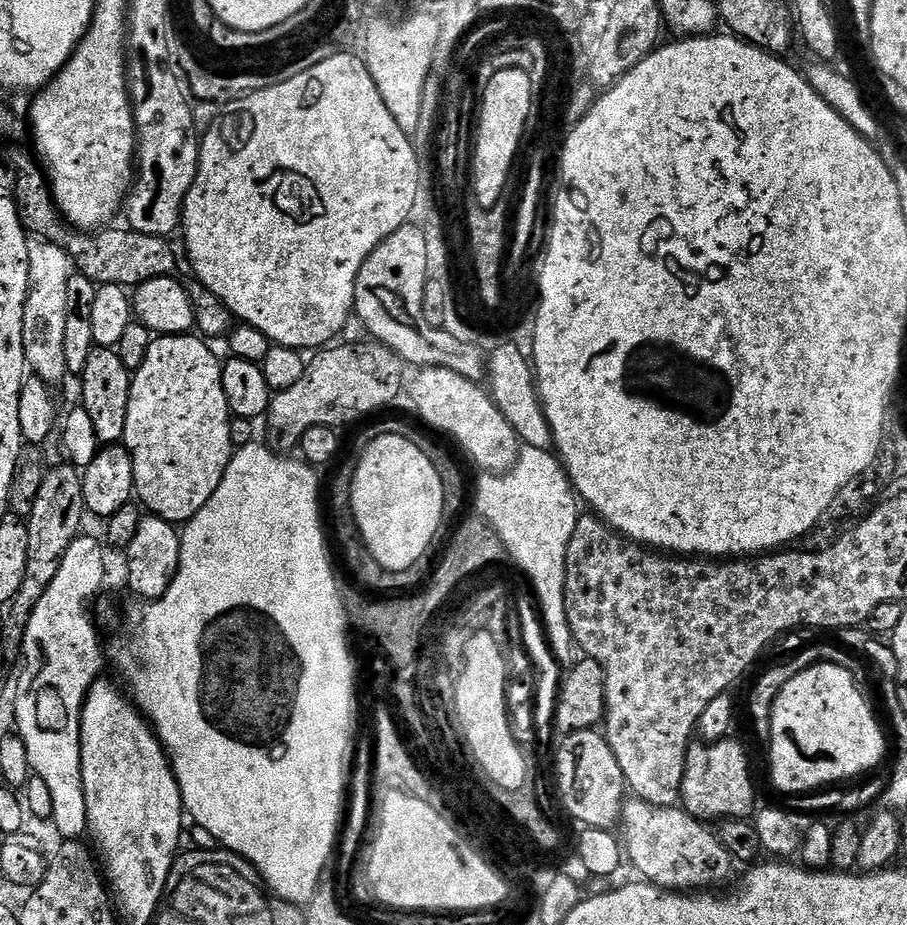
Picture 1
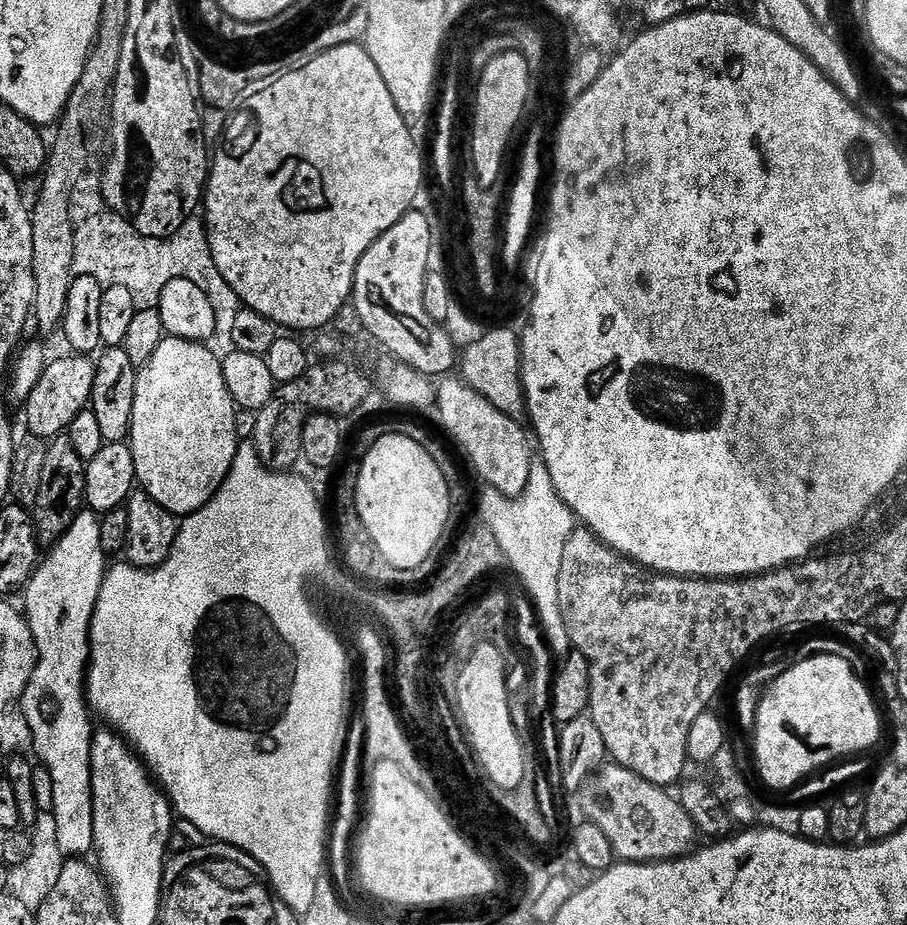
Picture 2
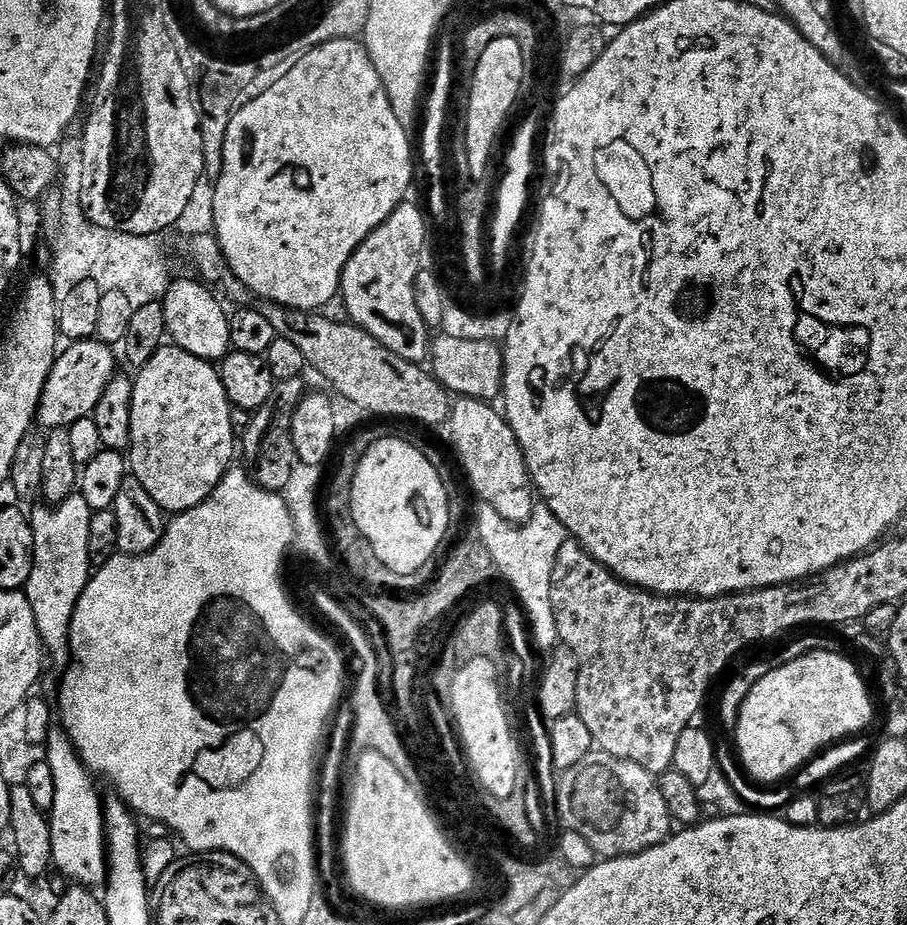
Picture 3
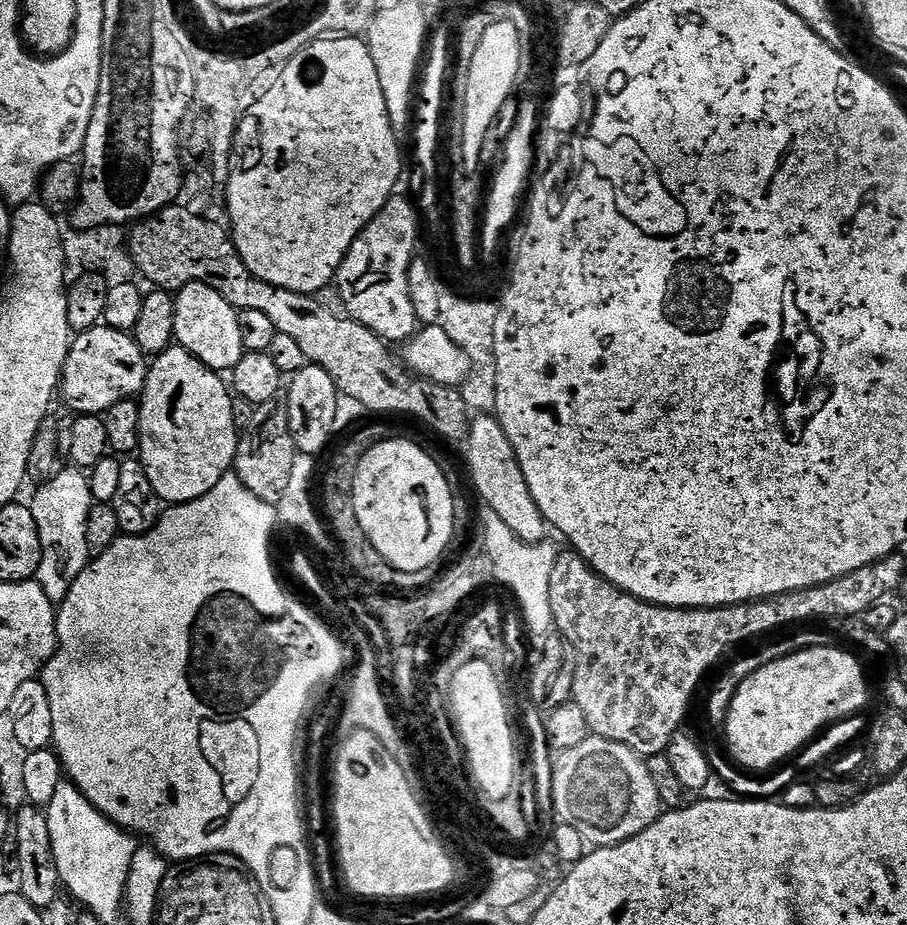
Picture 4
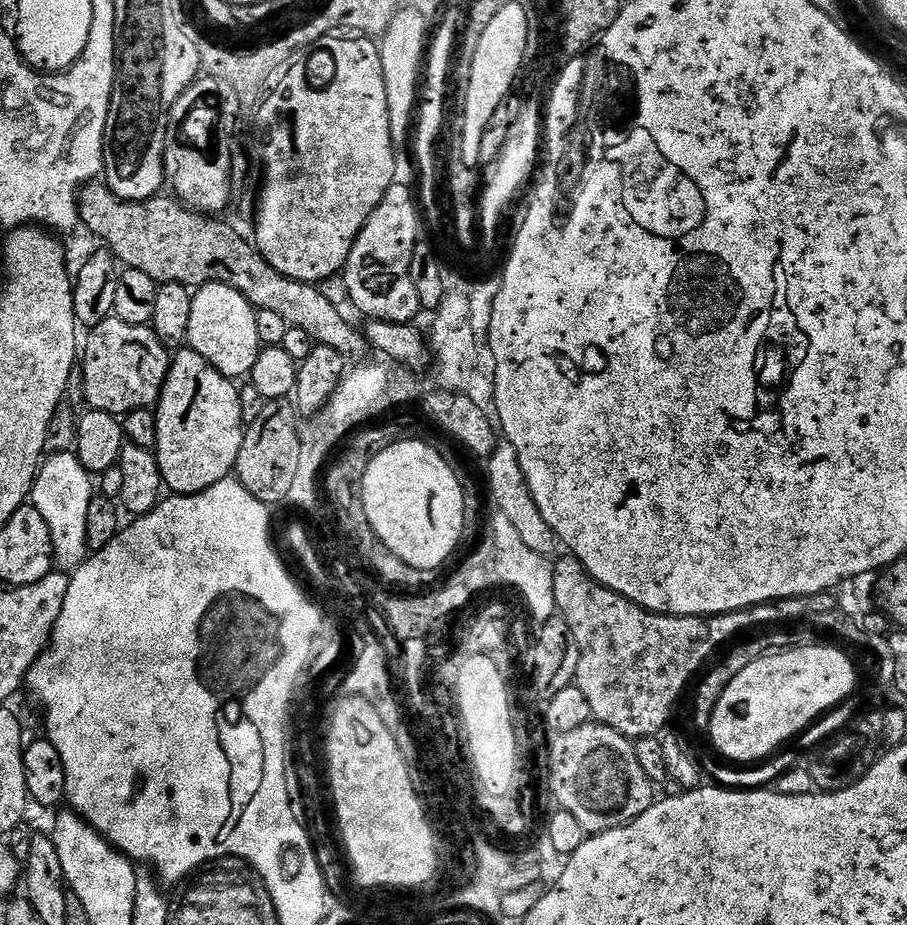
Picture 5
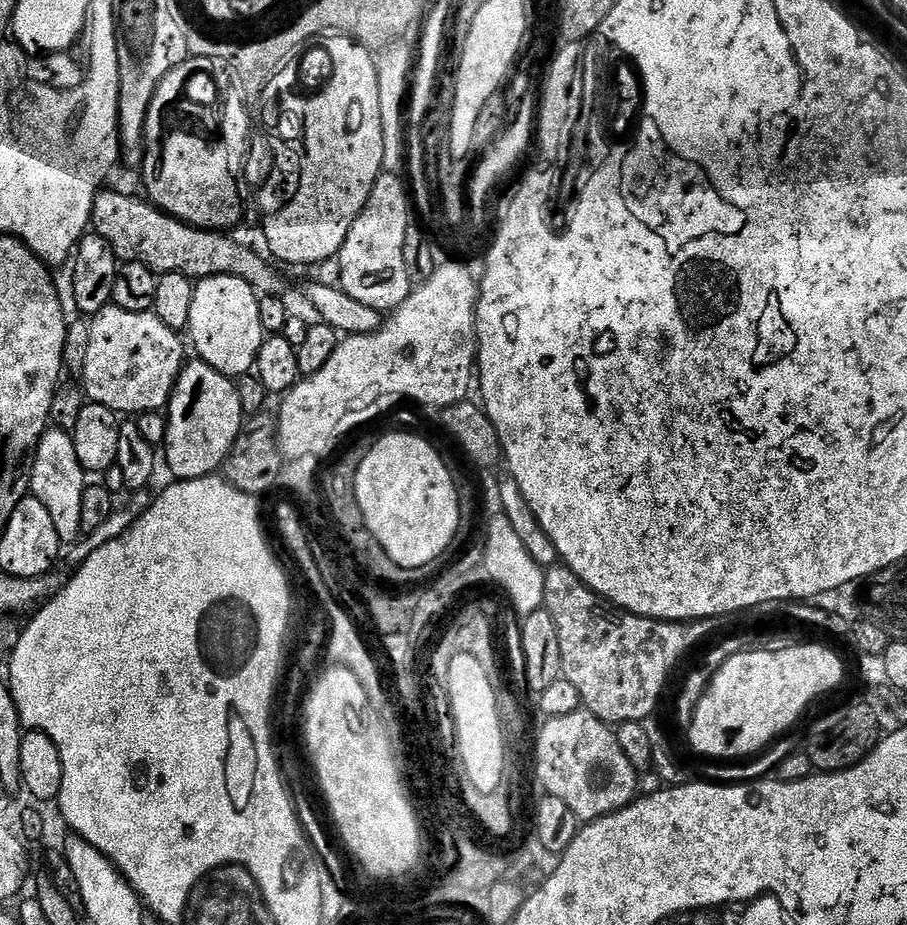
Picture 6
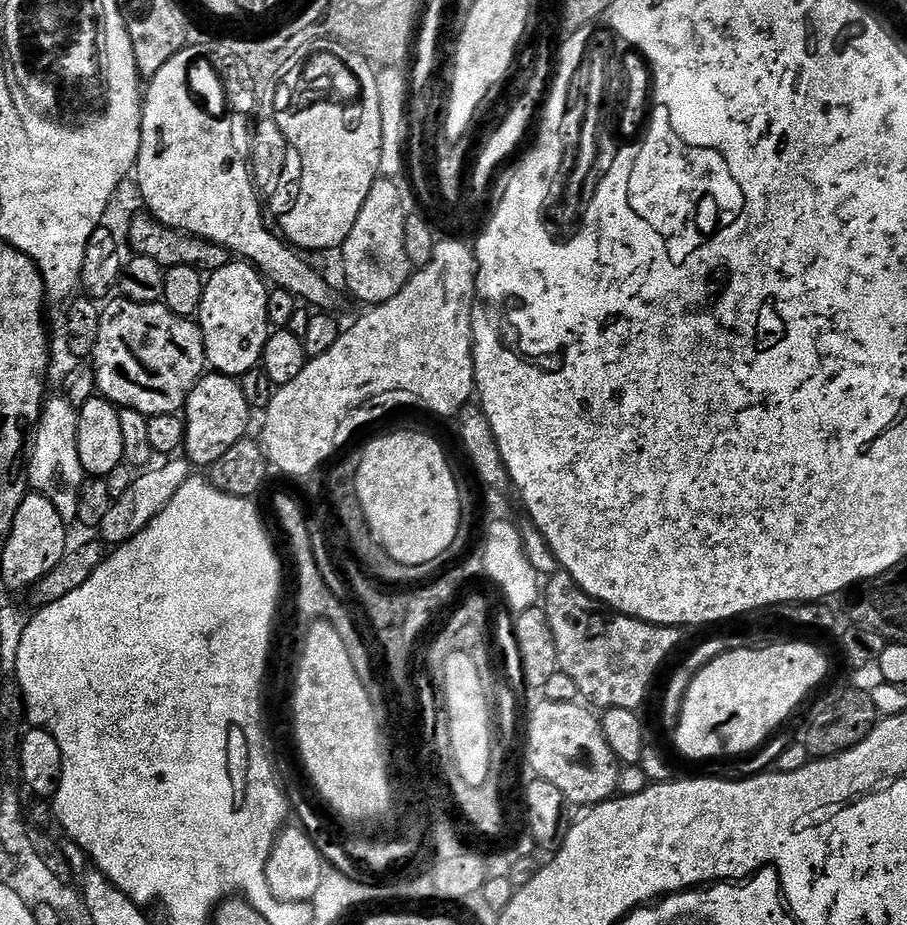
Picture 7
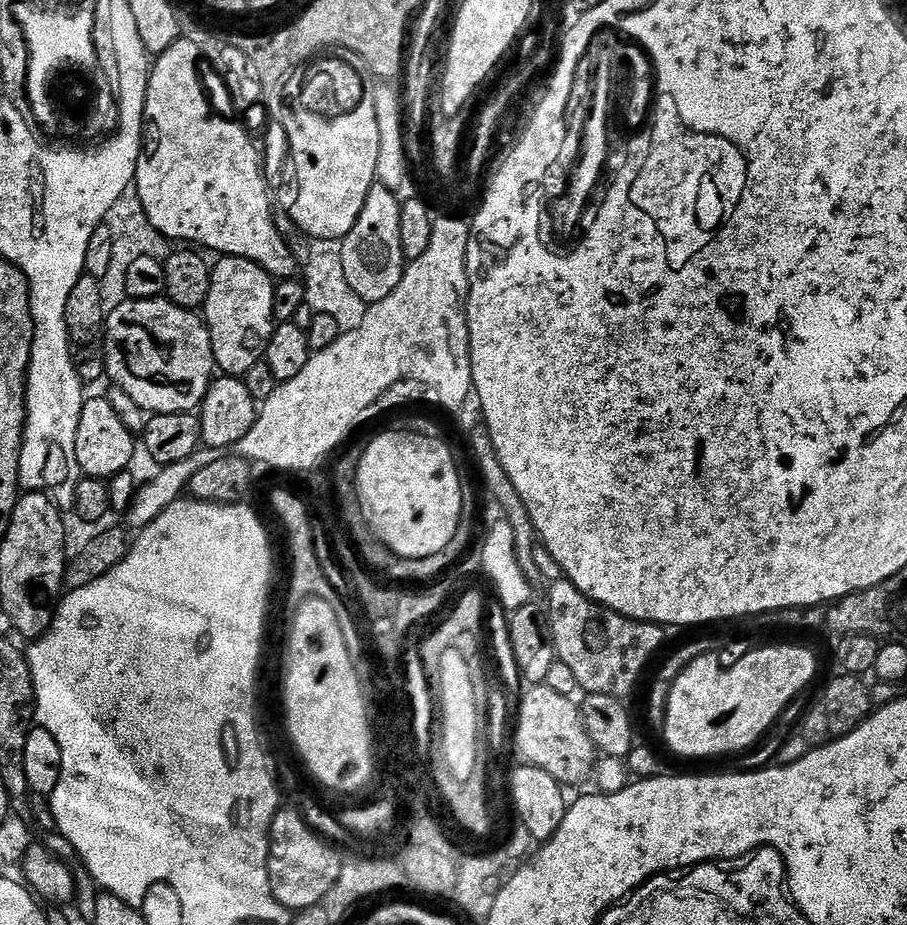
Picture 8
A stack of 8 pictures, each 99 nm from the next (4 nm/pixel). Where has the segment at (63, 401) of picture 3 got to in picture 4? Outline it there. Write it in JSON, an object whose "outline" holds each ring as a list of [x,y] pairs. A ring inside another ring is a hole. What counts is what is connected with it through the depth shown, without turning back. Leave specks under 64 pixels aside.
{"outline":[[[97,326],[79,333],[72,341],[72,348],[66,358],[64,367],[64,376],[60,380],[60,392],[62,400],[69,404],[73,413],[82,416],[99,416],[106,414],[116,405],[117,400],[121,399],[120,392],[120,347],[125,344],[126,347],[135,349],[136,338],[131,331],[123,332],[120,329],[109,328],[107,326]]]}

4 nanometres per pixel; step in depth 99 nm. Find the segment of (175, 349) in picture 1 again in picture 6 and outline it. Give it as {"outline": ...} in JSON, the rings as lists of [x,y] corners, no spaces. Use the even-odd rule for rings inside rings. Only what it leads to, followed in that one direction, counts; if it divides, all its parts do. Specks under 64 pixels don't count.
{"outline":[[[192,358],[181,368],[176,383],[170,389],[172,397],[168,400],[166,419],[168,429],[162,445],[162,456],[168,459],[168,468],[176,480],[193,480],[203,476],[211,476],[228,459],[234,442],[240,437],[246,424],[242,404],[239,402],[237,385],[222,372],[217,372],[199,358]]]}

